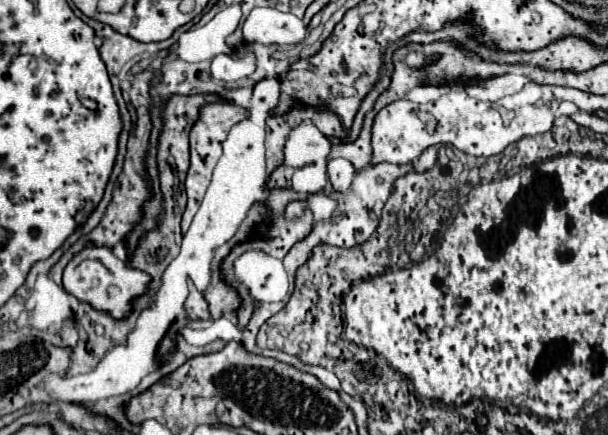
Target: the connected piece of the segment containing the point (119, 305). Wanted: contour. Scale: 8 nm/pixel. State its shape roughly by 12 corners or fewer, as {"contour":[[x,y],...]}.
{"contour":[[87,246],[63,272],[79,302],[123,320],[153,278]]}

